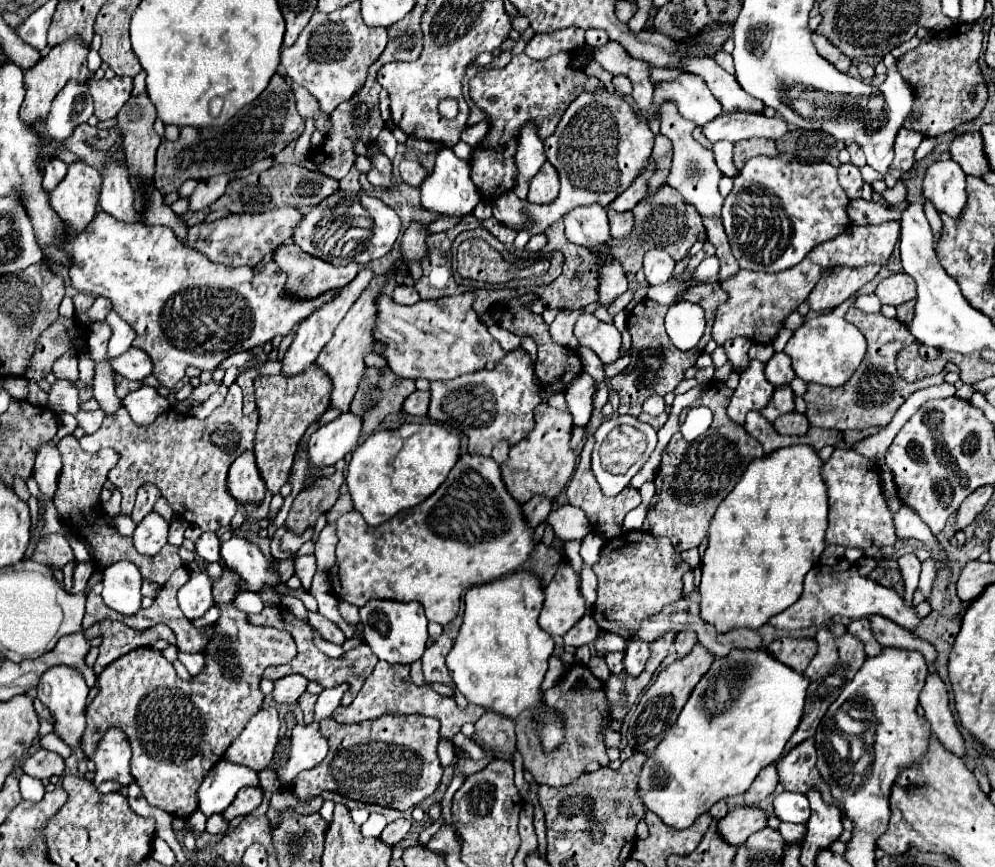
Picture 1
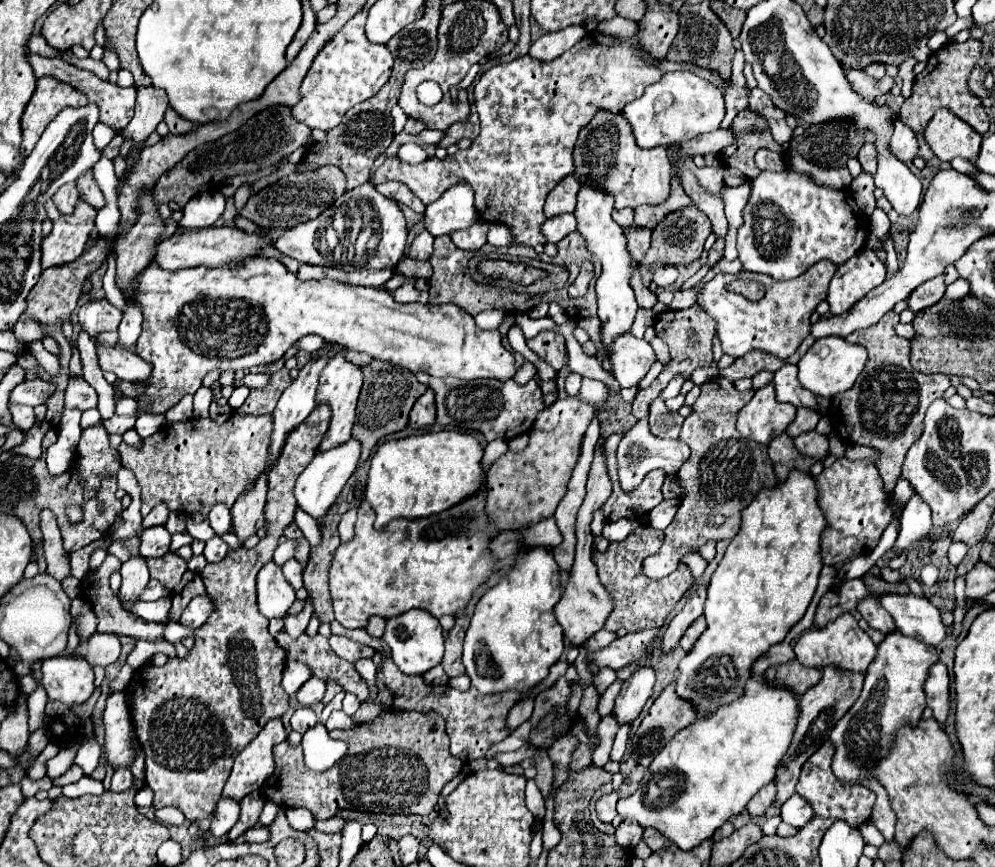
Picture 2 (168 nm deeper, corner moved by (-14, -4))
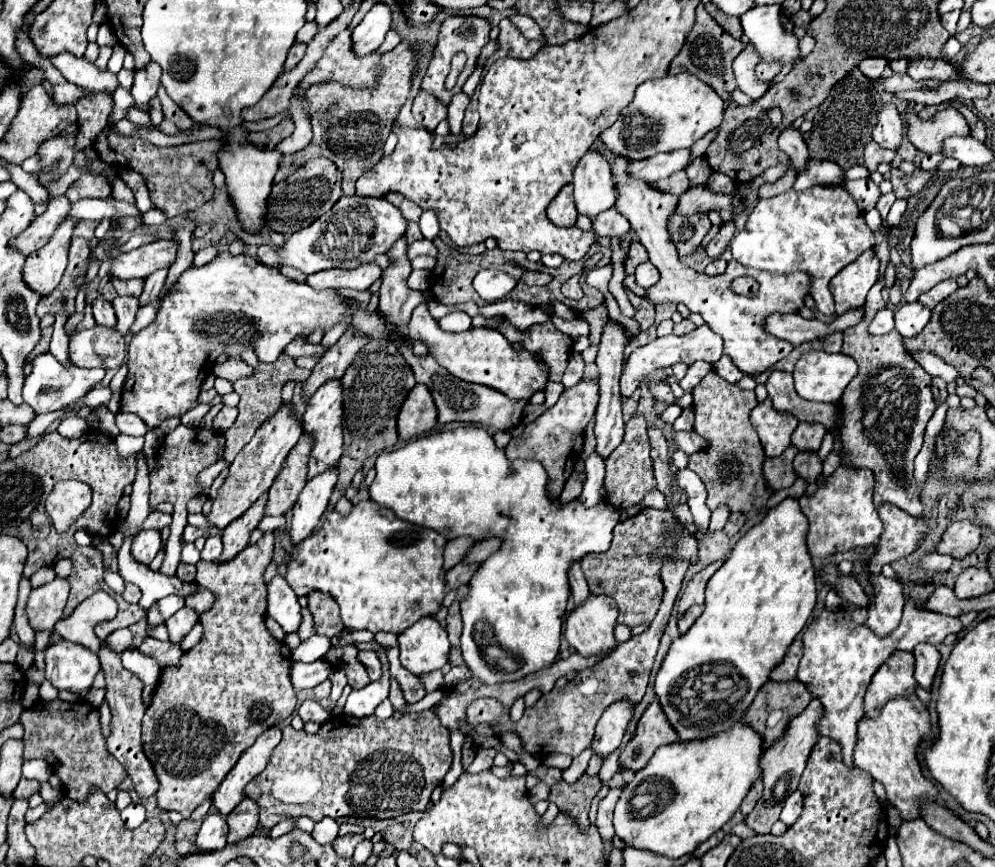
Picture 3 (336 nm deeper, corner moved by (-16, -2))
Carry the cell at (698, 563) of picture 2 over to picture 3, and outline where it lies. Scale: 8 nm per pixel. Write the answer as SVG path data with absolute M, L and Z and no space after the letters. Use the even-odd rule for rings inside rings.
M680 469L676 473L676 485L682 487L688 495L688 505L690 505L690 511L694 515L694 523L696 523L698 531L708 529L710 509L704 503L706 501L706 487L700 481L700 477L690 469Z

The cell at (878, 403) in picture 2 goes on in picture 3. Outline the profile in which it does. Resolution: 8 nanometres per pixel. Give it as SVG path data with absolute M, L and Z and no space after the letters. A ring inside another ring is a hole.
M878 281L866 299L864 305L864 321L848 327L844 331L844 345L842 353L850 355L858 363L858 375L848 383L844 395L842 395L842 409L844 409L844 425L842 425L842 443L846 447L848 459L858 469L870 469L874 473L874 503L892 503L914 517L924 517L924 507L918 497L918 485L914 479L914 457L922 449L924 441L924 429L928 419L934 415L936 405L932 399L932 387L930 387L930 375L912 359L912 355L904 349L904 339L898 331L890 331L886 335L868 335L866 327L870 319L876 315L878 309L884 307L882 291L884 281Z

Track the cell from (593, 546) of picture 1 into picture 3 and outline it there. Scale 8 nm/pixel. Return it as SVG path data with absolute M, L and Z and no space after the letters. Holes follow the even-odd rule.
M473 425L424 435L396 451L376 457L376 479L370 485L370 499L392 509L398 519L434 529L446 535L448 541L456 537L470 537L476 541L492 537L504 539L500 551L480 563L468 583L468 595L460 601L464 621L462 655L470 671L488 685L518 681L554 663L560 647L562 617L570 597L568 571L572 563L588 553L606 553L612 543L612 529L620 521L618 509L606 501L596 507L584 507L580 499L562 505L558 499L550 499L546 487L548 475L538 461L508 461L504 449L496 447L492 435Z

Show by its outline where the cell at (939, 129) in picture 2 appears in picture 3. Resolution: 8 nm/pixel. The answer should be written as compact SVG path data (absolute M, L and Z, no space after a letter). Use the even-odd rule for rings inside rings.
M912 107L904 111L906 117L906 137L922 153L940 153L940 143L948 135L970 135L966 119L952 107L938 111L932 119L922 121Z

